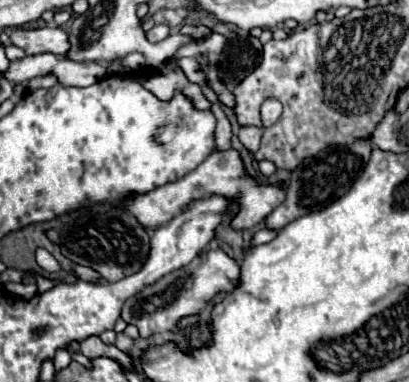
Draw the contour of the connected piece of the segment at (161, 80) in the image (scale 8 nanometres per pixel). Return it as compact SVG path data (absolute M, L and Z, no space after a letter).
M163 66L155 76L142 80L137 77L141 84L145 84L159 100L169 100L169 96L173 96L175 90L185 88L185 92L189 92L189 96L197 96L197 108L211 108L211 104L205 100L201 88L193 82L187 80L187 76L181 70L169 70L167 66Z

